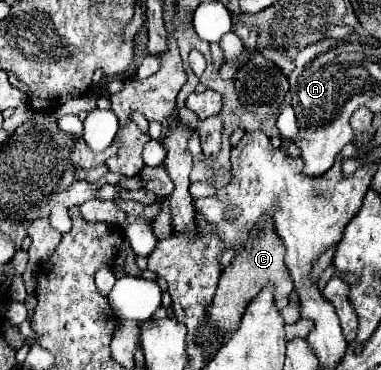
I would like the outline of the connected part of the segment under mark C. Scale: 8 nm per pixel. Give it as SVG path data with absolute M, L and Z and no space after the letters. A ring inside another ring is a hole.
M264 217L264 223L260 223L260 227L250 233L248 245L236 253L236 257L232 259L232 263L228 267L224 267L222 277L218 281L218 289L216 289L212 305L208 307L208 315L220 327L220 331L230 335L238 327L246 305L268 283L274 285L276 307L284 309L288 305L288 295L292 293L294 285L292 285L292 277L290 277L290 267L284 261L284 253L286 253L286 249L284 249L282 239L276 235L272 221L268 217Z

